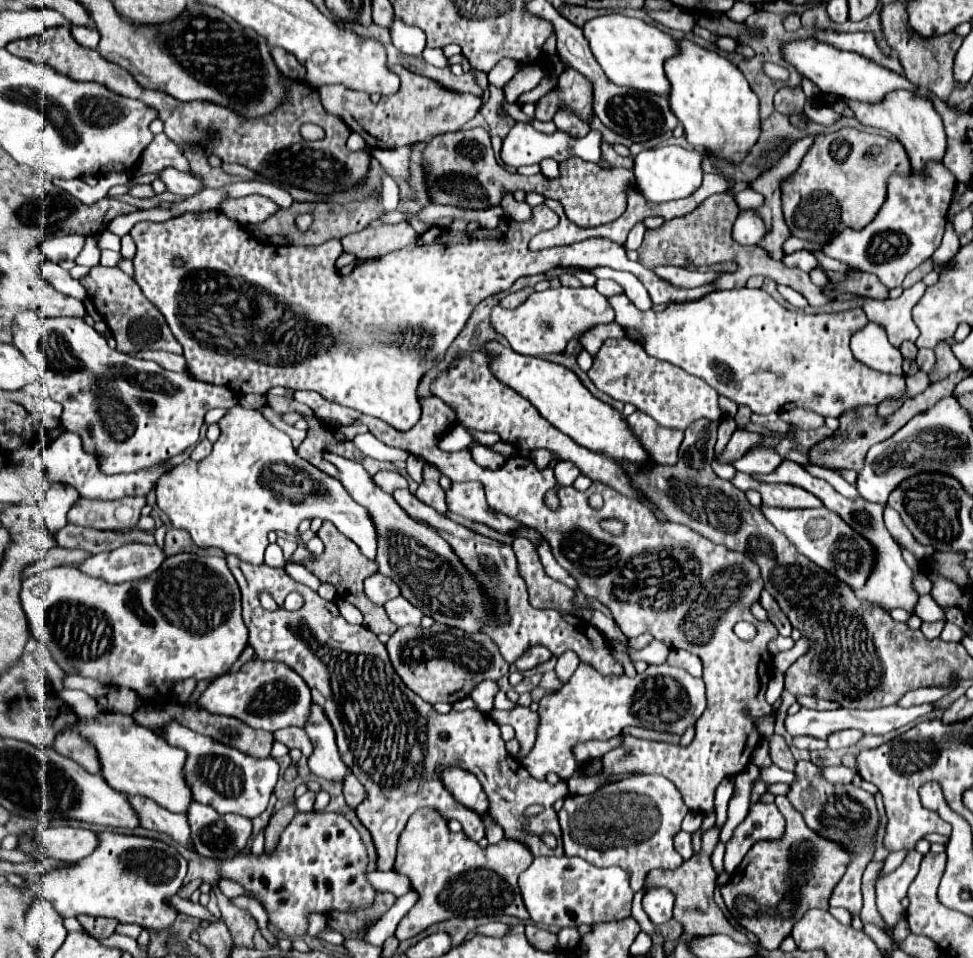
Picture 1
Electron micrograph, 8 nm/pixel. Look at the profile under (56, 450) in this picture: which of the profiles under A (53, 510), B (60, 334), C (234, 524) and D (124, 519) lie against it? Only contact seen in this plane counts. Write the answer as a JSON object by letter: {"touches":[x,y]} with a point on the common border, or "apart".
{"A":{"touches":[69,485]},"B":{"touches":[97,458]},"C":{"touches":[162,475]},"D":{"touches":[113,498]}}

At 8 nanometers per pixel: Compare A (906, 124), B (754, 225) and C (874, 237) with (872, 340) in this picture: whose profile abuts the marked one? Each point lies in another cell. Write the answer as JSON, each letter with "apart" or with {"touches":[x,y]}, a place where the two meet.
{"A":"apart","B":"apart","C":"apart"}

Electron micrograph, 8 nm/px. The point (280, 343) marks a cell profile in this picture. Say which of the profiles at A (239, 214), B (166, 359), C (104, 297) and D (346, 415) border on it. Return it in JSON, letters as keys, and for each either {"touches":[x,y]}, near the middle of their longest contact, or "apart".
{"A":{"touches":[231,218]},"B":{"touches":[183,361]},"C":{"touches":[160,312]},"D":{"touches":[363,412]}}

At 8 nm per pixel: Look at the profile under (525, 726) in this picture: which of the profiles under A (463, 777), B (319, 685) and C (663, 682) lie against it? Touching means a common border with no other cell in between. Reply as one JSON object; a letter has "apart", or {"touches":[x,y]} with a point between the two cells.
{"A":"apart","B":{"touches":[493,721]},"C":{"touches":[535,738]}}

